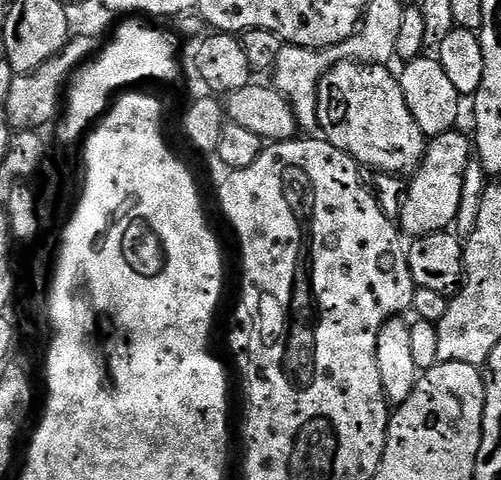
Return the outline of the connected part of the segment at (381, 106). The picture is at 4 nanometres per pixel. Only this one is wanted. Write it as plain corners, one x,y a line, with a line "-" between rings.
340,61
325,73
320,86
316,88
316,124
319,132
324,132
321,133
323,140
338,147
338,151
350,155
357,165
369,165
369,170
381,173
408,175
420,166
420,161
424,158
426,138
418,123
414,123
410,107
406,107
406,95
402,95
399,76
390,70
382,65
363,65
360,61

